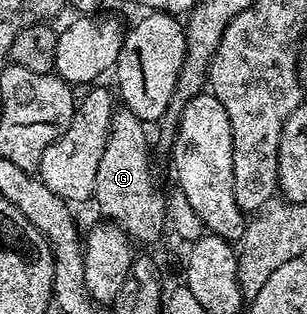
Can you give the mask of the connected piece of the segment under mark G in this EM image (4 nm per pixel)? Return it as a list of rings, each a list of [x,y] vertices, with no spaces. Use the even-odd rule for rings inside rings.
[[[122,105],[116,106],[111,112],[111,128],[109,129],[109,137],[105,141],[105,153],[101,153],[101,162],[97,164],[97,181],[95,182],[95,194],[93,196],[94,202],[99,202],[99,207],[108,215],[108,220],[114,221],[128,236],[140,239],[143,243],[151,243],[157,240],[163,231],[163,218],[167,215],[167,203],[163,200],[163,195],[159,192],[159,187],[155,184],[155,175],[151,172],[151,151],[147,148],[147,131],[144,120],[138,119],[135,114],[131,112],[128,107]]]

